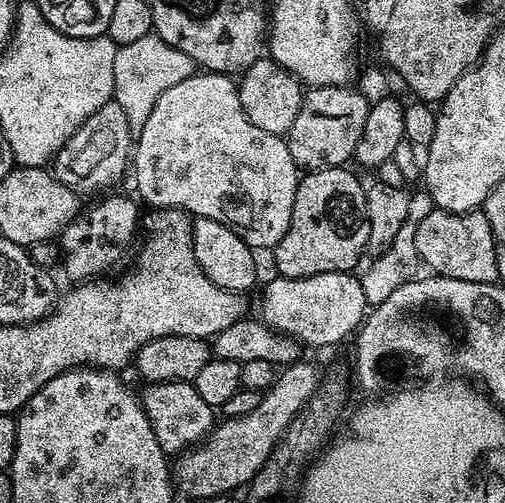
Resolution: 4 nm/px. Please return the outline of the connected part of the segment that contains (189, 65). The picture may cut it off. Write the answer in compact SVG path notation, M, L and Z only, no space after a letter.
M152 34L137 38L137 42L118 45L113 65L113 100L121 106L121 110L125 110L132 133L143 131L145 118L149 118L153 106L157 106L157 98L161 98L169 86L185 82L185 78L195 75L196 71L197 65L189 54L181 54L181 50L169 46L160 36Z

